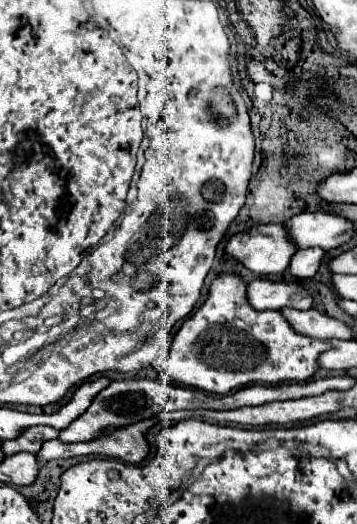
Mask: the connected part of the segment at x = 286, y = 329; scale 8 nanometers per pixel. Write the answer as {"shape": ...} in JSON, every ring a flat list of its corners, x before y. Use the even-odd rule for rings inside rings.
{"shape":[[222,273,212,281,206,303,188,319,184,319,180,331,172,339,170,355,160,369,176,383,224,395,232,389,240,389,252,383,308,381,320,369,318,357,328,349,332,349,330,343,294,331,294,327,284,319,282,311,256,311,254,307,250,307,246,297,246,283,240,279,240,275]]}

